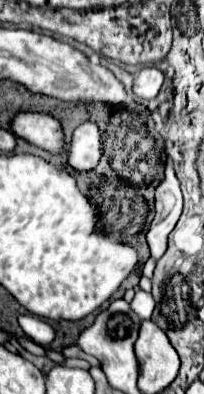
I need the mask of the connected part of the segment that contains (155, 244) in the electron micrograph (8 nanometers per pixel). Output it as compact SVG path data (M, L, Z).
M167 165L165 179L159 183L155 191L155 217L149 225L149 231L145 233L151 259L163 257L167 249L167 235L173 231L181 211L183 211L183 197L179 181L173 173L173 167Z

